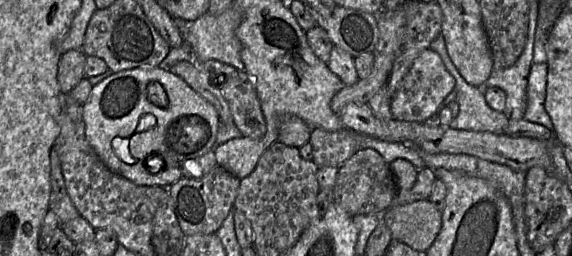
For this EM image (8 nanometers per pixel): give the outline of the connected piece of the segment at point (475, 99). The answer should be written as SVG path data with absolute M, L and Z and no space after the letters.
M442 34L436 37L430 48L439 54L446 69L456 81L459 113L452 120L450 127L457 130L504 133L509 123L508 116L489 107L483 89L470 85L463 78L449 56Z

